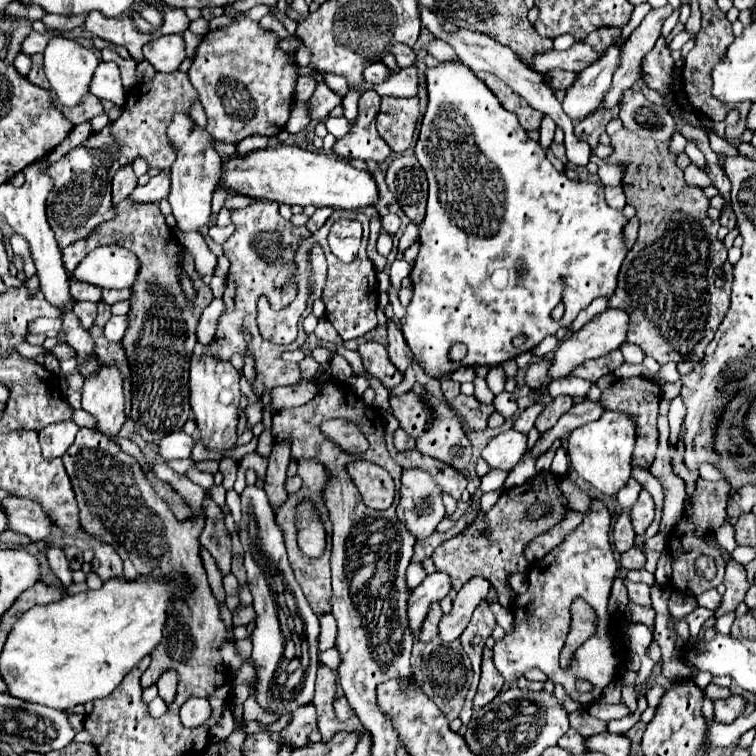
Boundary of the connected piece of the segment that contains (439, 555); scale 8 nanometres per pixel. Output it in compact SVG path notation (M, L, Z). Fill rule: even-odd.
M541 472L537 478L529 480L523 486L515 486L509 488L501 494L501 498L497 500L497 504L491 508L491 512L487 514L487 520L483 514L477 516L477 520L459 536L443 542L435 554L433 560L437 564L437 570L445 570L451 576L451 584L453 590L457 592L467 580L481 576L485 580L491 582L491 586L497 592L497 600L499 604L503 604L505 608L509 608L513 604L513 590L511 586L507 586L507 578L513 574L513 562L525 562L523 554L519 554L517 546L527 546L535 536L545 534L547 530L551 530L555 524L559 524L565 514L561 512L561 504L565 504L567 498L561 492L561 480L555 478L549 472ZM533 500L541 500L541 502L549 502L553 512L537 522L529 522L525 518L525 510L531 506ZM489 528L489 536L483 536L483 530ZM477 534L477 538L475 538Z

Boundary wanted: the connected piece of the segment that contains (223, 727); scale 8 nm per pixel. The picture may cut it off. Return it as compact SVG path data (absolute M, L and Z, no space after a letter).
M225 708L225 712L223 712L221 720L209 728L209 738L217 742L217 740L221 740L221 736L225 736L225 738L227 738L233 730L235 730L235 718L233 718L231 710L229 710L229 708Z

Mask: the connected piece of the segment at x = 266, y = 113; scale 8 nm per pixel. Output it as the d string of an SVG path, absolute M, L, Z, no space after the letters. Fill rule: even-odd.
M233 6L225 8L225 16L231 18L227 26L211 30L203 36L201 44L197 46L197 54L193 66L189 70L189 80L199 94L199 100L207 114L207 132L223 142L241 142L245 136L261 134L261 136L275 136L285 128L289 120L289 112L293 106L293 92L297 82L297 68L299 62L293 54L281 52L277 48L279 36L275 32L263 30L259 22L247 18L243 12L235 10Z

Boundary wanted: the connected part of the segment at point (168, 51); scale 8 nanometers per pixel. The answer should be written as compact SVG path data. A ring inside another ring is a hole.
M179 34L161 36L159 40L145 44L143 54L157 72L175 72L185 60L185 44Z

